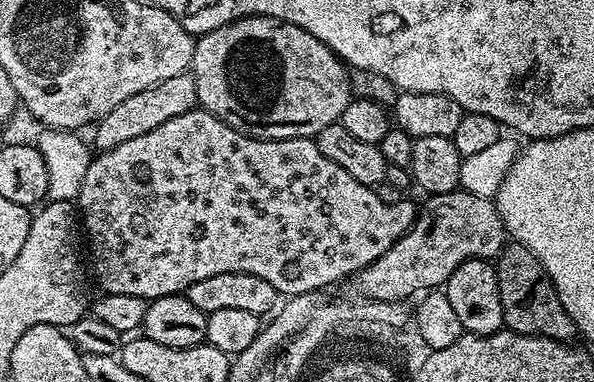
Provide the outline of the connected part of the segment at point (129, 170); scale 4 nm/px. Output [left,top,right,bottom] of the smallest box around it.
[77,106,417,334]

